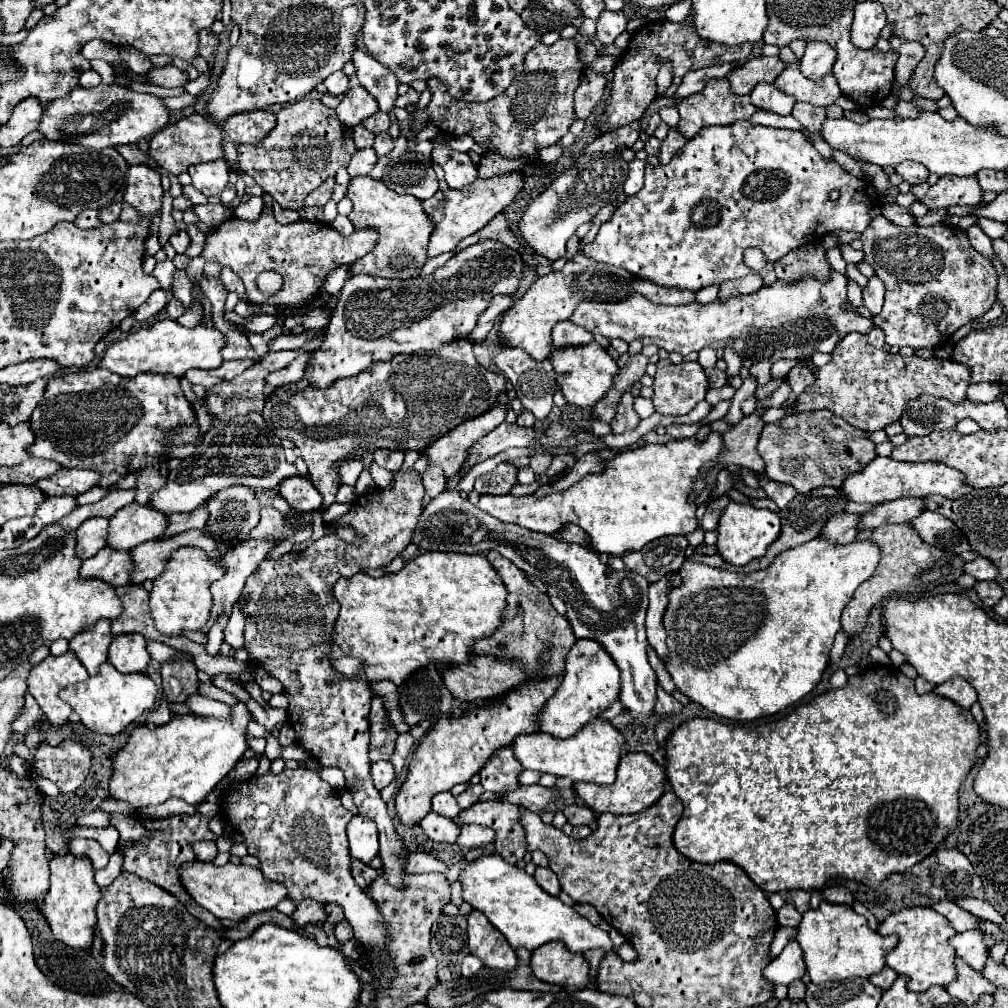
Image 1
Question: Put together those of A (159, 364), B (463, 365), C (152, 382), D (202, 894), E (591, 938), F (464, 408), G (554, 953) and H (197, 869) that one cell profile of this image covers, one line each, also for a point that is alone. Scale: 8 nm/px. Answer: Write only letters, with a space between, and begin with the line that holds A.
A
B F
C
D H
E
G

